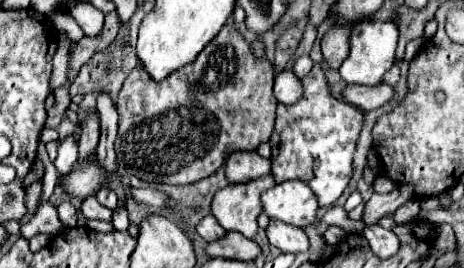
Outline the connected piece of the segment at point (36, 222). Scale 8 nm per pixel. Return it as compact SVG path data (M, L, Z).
M42 202L38 206L36 214L26 224L22 224L22 228L20 228L20 234L24 238L32 238L36 234L52 234L52 236L56 236L58 232L62 232L62 222L58 220L56 206L52 206L50 202Z

